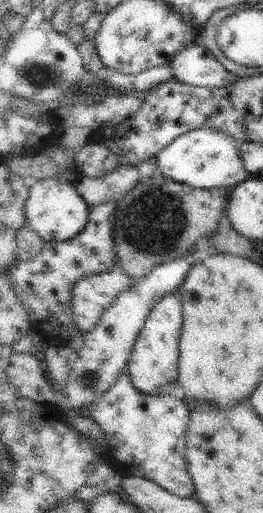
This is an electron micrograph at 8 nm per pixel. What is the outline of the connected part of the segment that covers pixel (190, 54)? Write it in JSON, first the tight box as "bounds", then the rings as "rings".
{"bounds":[169,41,241,88],"rings":[[[203,41],[186,47],[169,66],[175,70],[177,79],[194,86],[222,88],[235,85],[241,78],[229,71]]]}

